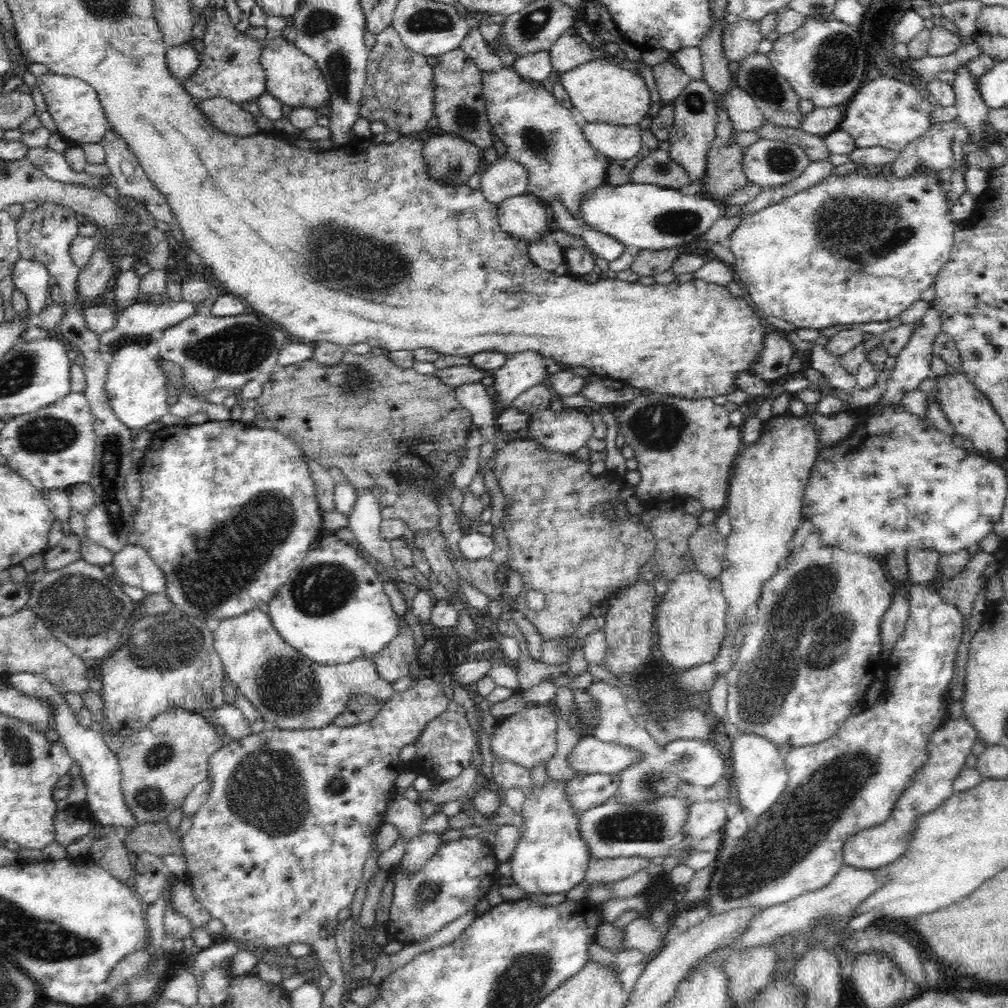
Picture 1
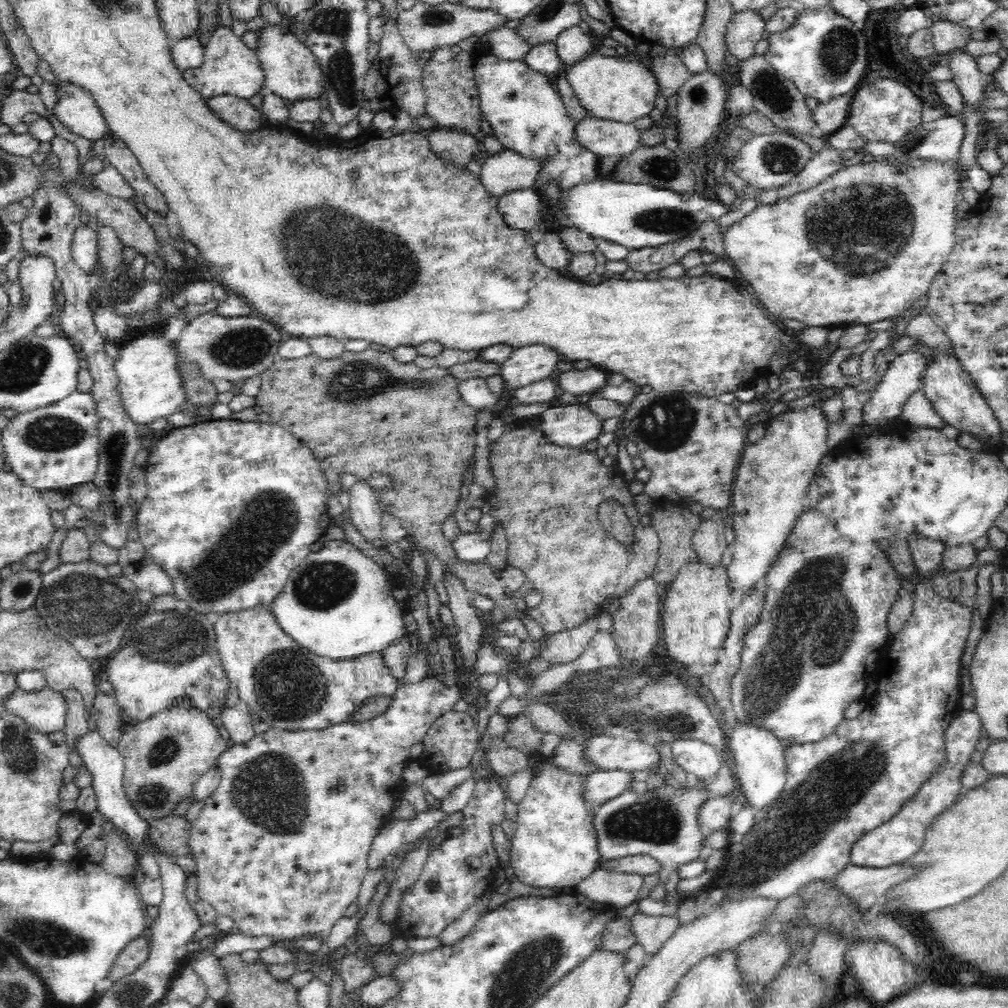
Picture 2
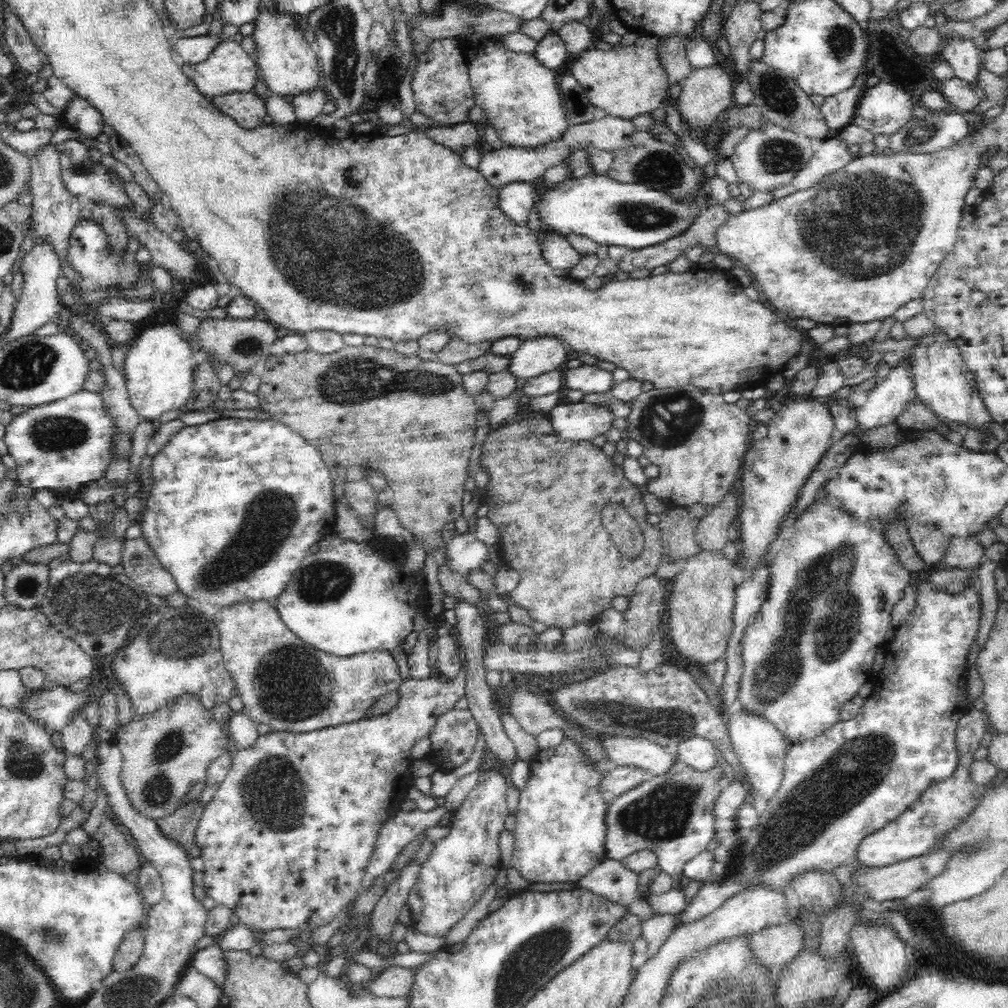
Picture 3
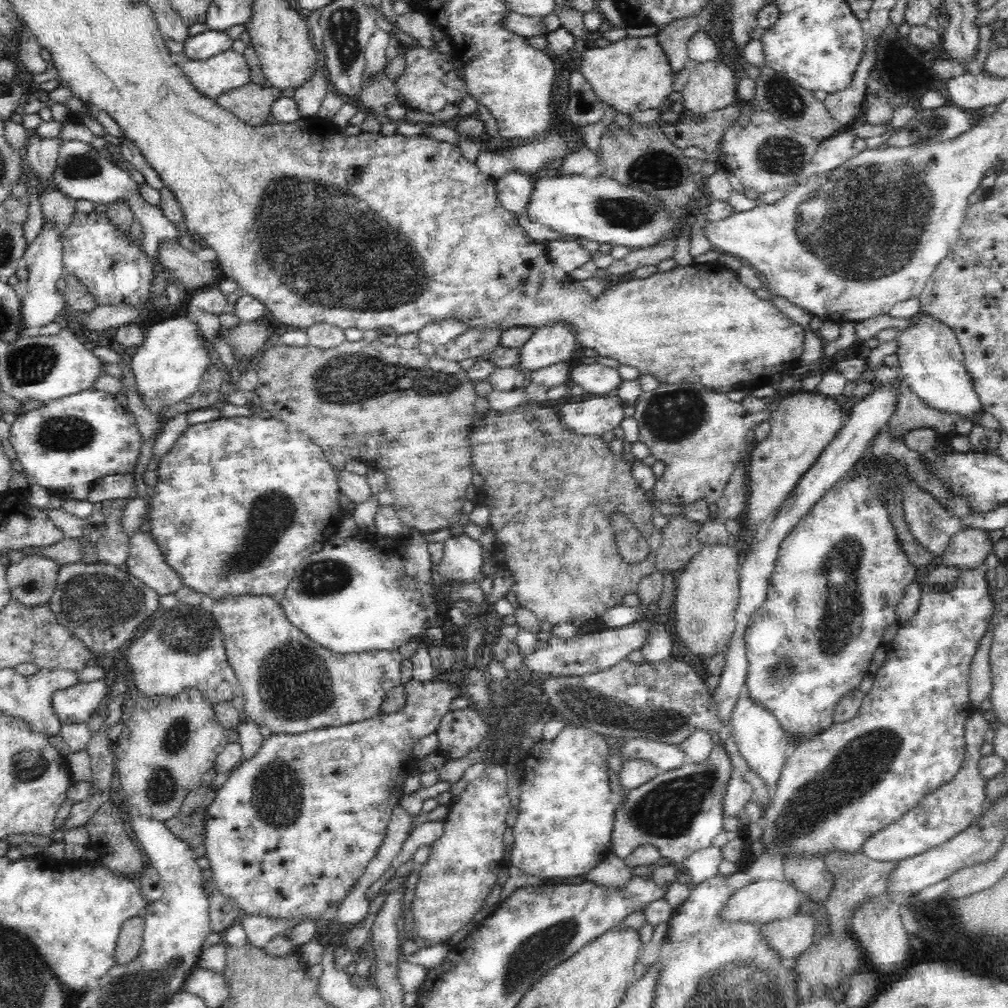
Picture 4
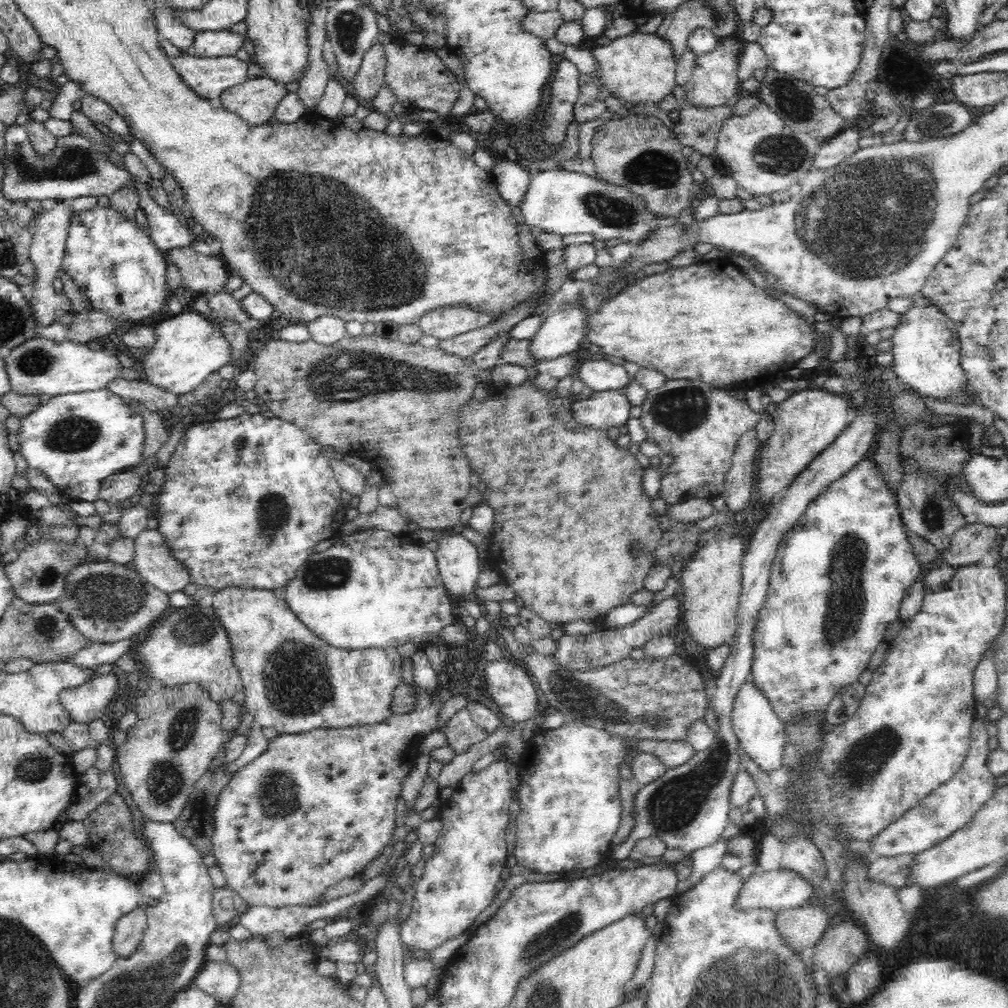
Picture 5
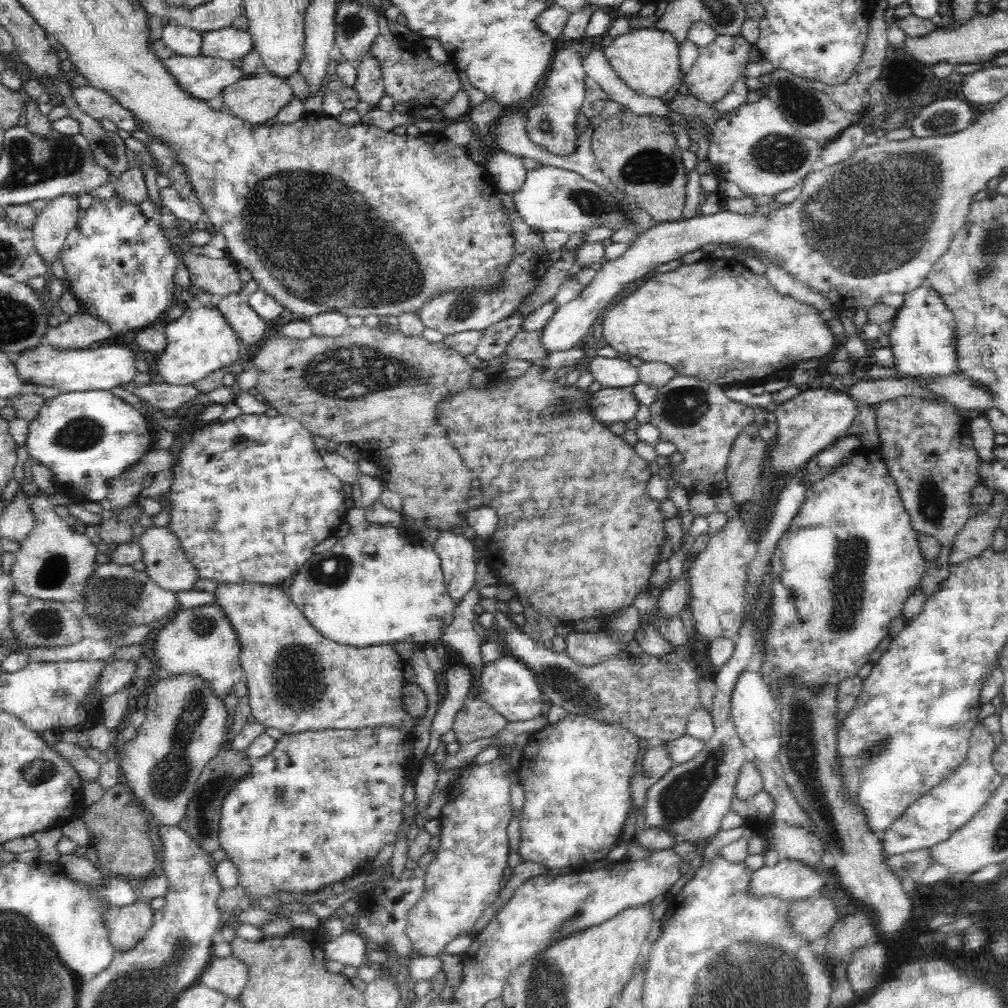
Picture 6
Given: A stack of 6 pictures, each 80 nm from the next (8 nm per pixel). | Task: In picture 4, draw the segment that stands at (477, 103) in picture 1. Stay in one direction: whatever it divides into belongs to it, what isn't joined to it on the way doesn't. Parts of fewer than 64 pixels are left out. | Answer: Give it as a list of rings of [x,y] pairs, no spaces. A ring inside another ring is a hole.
[[[448,37],[436,41],[432,48],[407,46],[405,52],[405,74],[395,81],[400,98],[406,106],[434,115],[436,122],[448,122],[458,118],[459,107],[469,94],[465,78],[458,74],[454,64],[450,63],[451,43]]]

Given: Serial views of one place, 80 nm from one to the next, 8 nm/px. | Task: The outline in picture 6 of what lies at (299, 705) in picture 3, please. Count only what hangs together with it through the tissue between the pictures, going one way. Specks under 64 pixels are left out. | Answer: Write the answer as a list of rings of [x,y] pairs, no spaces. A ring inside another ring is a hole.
[[[228,582],[214,590],[216,605],[230,618],[239,632],[242,643],[244,680],[248,686],[251,713],[255,722],[278,728],[283,734],[337,729],[350,730],[366,727],[396,727],[396,730],[412,730],[418,720],[406,709],[404,668],[394,651],[394,645],[378,644],[360,648],[359,645],[340,644],[328,640],[314,629],[312,622],[292,603],[292,598],[282,588],[252,582]]]

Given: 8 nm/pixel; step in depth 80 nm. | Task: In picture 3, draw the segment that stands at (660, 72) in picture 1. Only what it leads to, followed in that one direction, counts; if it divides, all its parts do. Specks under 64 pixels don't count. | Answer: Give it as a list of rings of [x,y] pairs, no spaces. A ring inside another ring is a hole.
[[[683,34],[682,36],[668,36],[668,38],[659,40],[659,61],[666,71],[669,87],[684,81],[693,69],[686,54],[688,40],[688,36],[683,36]]]

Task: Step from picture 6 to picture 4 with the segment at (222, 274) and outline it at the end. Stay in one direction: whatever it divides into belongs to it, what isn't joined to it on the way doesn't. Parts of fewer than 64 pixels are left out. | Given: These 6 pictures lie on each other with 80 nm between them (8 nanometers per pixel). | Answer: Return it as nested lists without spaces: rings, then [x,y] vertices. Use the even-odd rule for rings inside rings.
[[[162,241],[158,245],[156,258],[160,266],[171,271],[171,276],[184,284],[190,292],[218,285],[224,278],[216,262],[203,262],[196,253],[176,241]]]

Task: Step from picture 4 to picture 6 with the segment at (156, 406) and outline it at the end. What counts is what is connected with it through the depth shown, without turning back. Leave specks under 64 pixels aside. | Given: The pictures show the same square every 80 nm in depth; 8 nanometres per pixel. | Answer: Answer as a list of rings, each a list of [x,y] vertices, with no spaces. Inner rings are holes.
[[[198,306],[196,310],[184,310],[180,318],[169,321],[164,328],[166,346],[163,353],[155,354],[151,367],[166,384],[176,386],[192,386],[202,380],[210,372],[229,366],[238,357],[238,339],[234,328],[230,328],[222,309],[204,308]]]

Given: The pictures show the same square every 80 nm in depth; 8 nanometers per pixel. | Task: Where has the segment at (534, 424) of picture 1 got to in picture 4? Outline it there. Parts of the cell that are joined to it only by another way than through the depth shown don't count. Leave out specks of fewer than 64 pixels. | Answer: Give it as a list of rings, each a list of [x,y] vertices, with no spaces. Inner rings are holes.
[[[605,393],[592,395],[589,399],[580,402],[570,402],[560,408],[560,417],[562,417],[562,426],[566,424],[571,432],[576,433],[599,433],[606,434],[608,430],[613,430],[624,420],[624,404],[620,397],[615,393]]]

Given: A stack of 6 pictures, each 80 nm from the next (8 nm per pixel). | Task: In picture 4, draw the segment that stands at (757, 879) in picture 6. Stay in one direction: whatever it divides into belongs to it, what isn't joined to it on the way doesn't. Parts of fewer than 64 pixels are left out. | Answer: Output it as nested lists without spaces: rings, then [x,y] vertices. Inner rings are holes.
[[[759,880],[736,889],[722,910],[728,921],[758,919],[762,923],[788,918],[797,912],[800,892],[794,881]]]

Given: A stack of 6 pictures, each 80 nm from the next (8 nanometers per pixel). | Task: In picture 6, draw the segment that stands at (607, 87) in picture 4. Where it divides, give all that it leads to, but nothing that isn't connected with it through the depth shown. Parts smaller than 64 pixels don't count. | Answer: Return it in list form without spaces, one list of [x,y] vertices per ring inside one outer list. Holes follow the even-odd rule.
[[[632,29],[613,38],[611,44],[604,48],[603,55],[626,87],[642,96],[661,99],[669,90],[681,84],[679,43],[674,33],[667,29]]]

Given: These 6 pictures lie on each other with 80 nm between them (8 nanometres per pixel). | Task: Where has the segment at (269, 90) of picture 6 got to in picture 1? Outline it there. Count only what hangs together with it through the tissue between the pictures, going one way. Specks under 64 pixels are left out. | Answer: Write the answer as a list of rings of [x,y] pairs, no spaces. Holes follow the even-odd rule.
[[[214,97],[199,103],[200,113],[208,117],[220,132],[234,137],[251,136],[258,132],[256,116],[242,109],[241,104],[232,103],[230,99]]]

